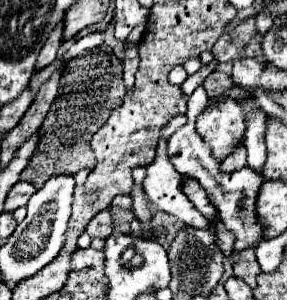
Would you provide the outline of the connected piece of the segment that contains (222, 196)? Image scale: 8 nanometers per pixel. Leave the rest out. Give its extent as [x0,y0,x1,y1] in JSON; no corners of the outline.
[168,122,264,262]

